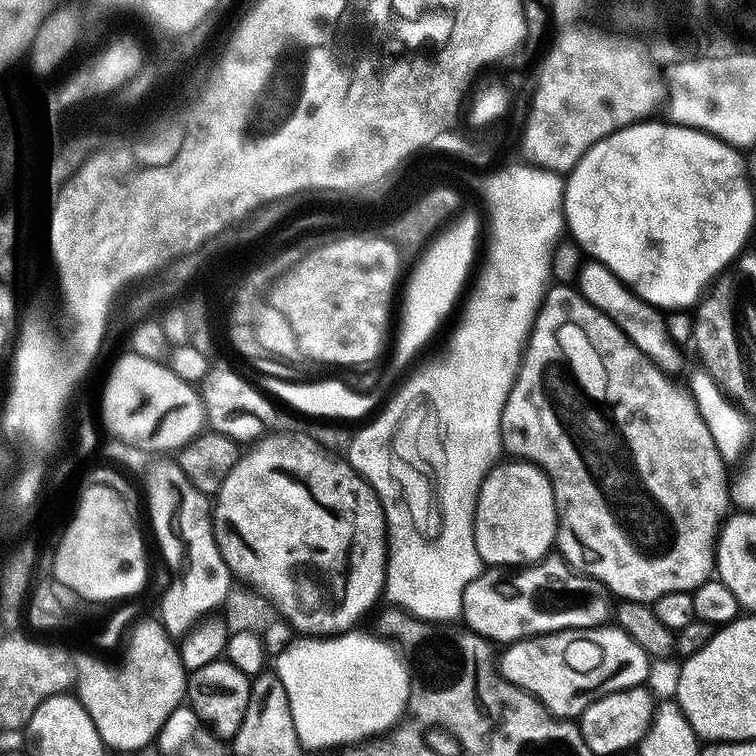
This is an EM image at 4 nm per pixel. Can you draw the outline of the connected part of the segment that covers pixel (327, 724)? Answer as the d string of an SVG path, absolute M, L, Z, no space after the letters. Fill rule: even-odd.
M349 630L323 638L319 636L301 635L299 638L293 638L286 647L280 652L275 653L274 660L276 660L276 665L274 665L274 671L282 684L286 686L286 694L290 698L291 713L294 714L294 730L298 730L298 738L305 749L333 748L333 750L336 750L341 746L359 744L369 738L375 738L395 728L397 724L405 719L408 710L408 690L410 687L409 665L405 663L405 661L404 665L403 662L392 653L392 648L388 645L391 643L389 643L387 639L381 638L376 634L371 636L368 632L360 631L361 630Z

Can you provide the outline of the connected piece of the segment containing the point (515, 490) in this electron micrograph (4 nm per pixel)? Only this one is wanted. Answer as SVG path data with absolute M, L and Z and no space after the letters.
M527 462L497 463L488 471L476 499L474 546L488 566L536 564L556 543L554 490L542 469Z

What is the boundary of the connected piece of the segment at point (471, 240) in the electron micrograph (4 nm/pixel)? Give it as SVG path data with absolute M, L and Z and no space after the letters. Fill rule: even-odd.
M474 214L461 216L450 224L453 224L452 226L447 225L442 230L445 231L429 246L408 280L396 336L395 355L392 358L392 368L396 372L402 371L427 344L451 312L459 294L461 297L467 283L466 276L474 260L478 234L480 232L481 235L482 232L482 222L481 219L479 222Z

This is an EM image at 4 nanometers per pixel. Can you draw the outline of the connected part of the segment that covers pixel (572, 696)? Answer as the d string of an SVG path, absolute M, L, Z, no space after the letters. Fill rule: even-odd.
M601 626L599 628L568 628L564 632L545 632L542 636L530 636L526 640L515 640L513 644L499 653L498 667L500 675L508 683L526 690L540 704L543 704L553 716L576 718L598 698L611 692L638 688L645 683L648 676L650 658L630 634L618 626Z

